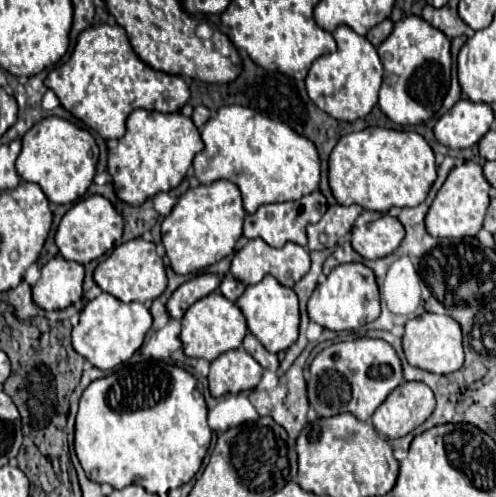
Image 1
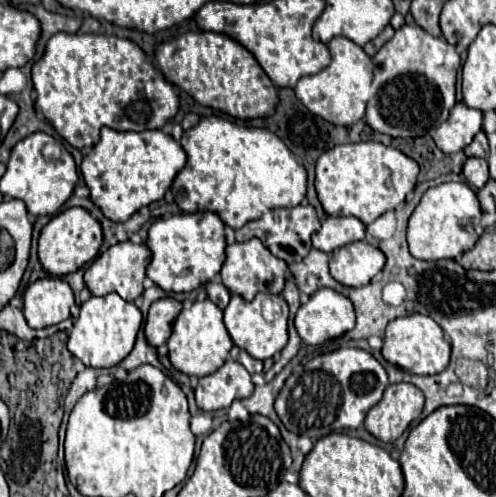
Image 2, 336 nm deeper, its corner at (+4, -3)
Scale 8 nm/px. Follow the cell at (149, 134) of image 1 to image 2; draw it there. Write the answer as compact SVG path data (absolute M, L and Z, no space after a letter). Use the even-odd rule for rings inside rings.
M102 128L98 144L84 156L80 170L90 190L90 200L112 222L126 222L142 206L162 200L174 176L184 168L186 154L182 146L162 130L116 132Z

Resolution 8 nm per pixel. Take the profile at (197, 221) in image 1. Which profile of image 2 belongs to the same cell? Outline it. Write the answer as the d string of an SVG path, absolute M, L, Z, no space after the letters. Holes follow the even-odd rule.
M212 212L202 214L174 214L170 218L156 220L148 230L148 248L152 252L152 262L146 276L160 286L164 292L190 292L202 284L208 284L224 264L224 230L222 220ZM182 270L188 272L182 276Z

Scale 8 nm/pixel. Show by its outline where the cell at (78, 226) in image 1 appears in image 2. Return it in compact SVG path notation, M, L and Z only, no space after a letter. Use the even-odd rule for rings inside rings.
M68 208L56 214L40 232L38 238L38 260L42 268L52 276L66 276L82 268L86 262L98 256L102 244L102 228L84 208Z

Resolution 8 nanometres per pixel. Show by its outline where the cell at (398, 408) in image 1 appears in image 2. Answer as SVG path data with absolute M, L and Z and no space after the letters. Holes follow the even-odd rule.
M390 384L382 400L366 414L366 430L382 440L394 442L422 414L424 394L412 384Z

